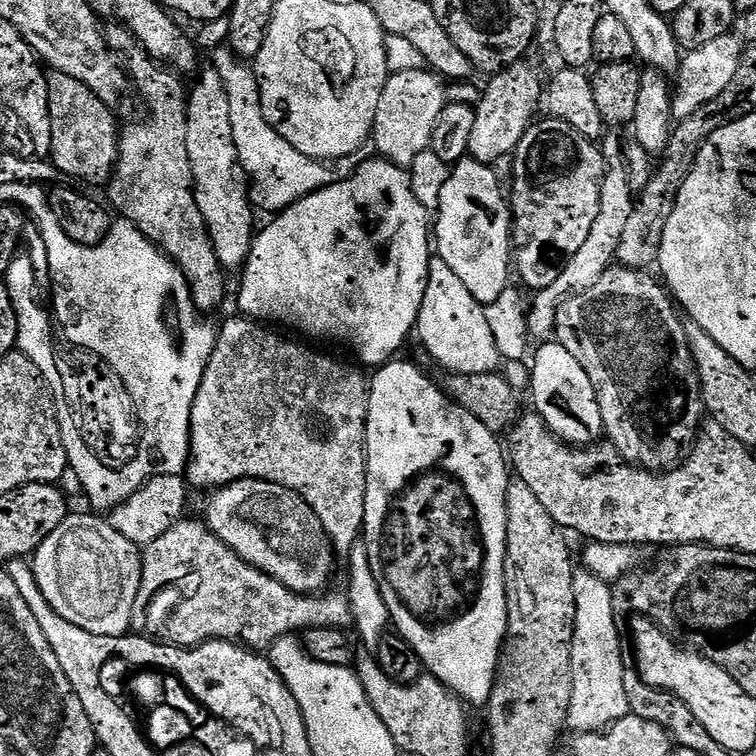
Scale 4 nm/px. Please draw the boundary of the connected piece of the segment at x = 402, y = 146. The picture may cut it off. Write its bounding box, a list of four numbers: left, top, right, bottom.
[370,67,446,166]

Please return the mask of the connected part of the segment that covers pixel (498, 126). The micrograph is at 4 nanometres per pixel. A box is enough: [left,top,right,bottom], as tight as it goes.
[468,62,542,166]

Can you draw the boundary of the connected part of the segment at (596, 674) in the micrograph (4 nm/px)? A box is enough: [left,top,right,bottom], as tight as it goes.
[568,570,630,733]

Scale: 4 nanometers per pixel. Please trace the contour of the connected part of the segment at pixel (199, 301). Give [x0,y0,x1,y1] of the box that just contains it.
[106,26,226,314]

